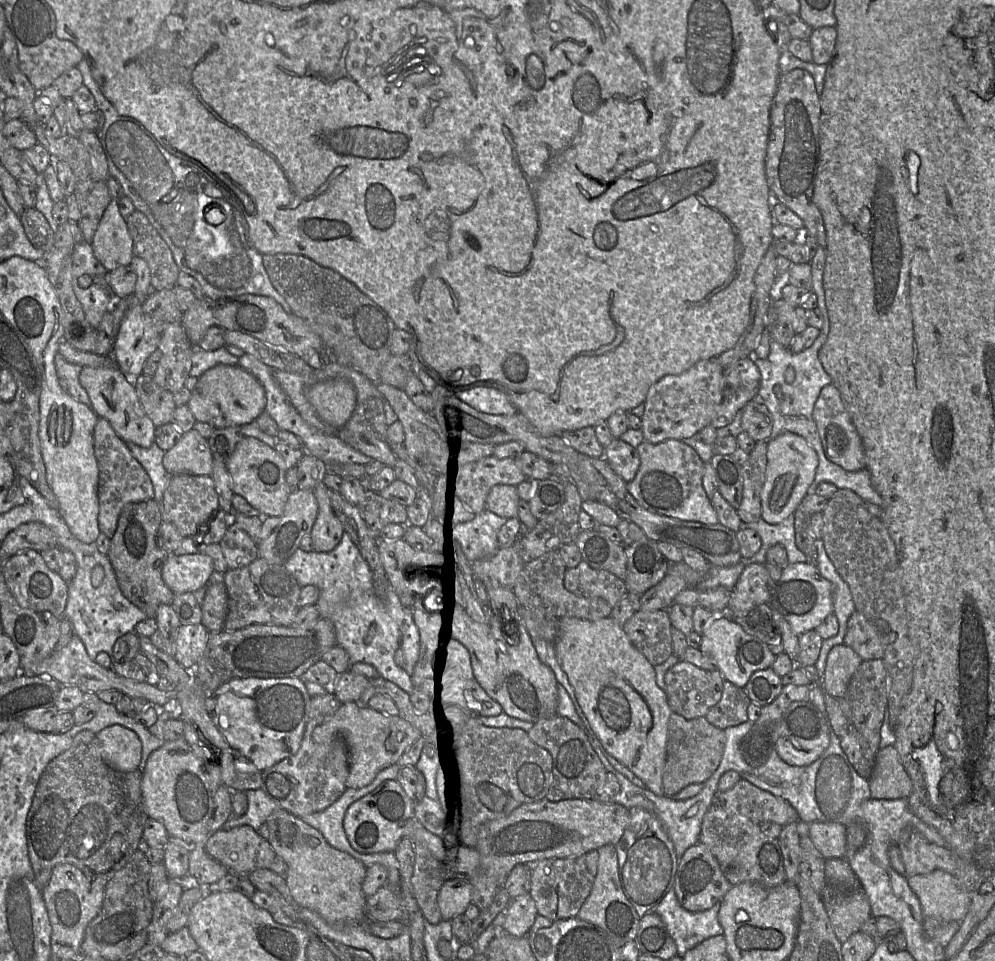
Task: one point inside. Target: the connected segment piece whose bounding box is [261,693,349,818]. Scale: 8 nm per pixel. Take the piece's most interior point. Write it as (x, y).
(309, 781)

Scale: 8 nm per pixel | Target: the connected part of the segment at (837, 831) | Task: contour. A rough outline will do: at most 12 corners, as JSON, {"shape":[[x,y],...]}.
{"shape":[[814,821],[809,837],[825,859],[847,859],[845,825]]}

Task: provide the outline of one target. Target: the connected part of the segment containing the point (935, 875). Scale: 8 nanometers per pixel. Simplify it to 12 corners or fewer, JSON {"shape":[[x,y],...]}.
{"shape":[[935,869],[907,877],[924,920],[960,922],[971,896]]}

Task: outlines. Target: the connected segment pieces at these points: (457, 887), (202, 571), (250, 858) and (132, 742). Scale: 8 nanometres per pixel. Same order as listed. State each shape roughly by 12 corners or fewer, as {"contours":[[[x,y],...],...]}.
{"contours":[[[447,879],[437,904],[442,919],[465,914],[472,903],[469,880]],[[201,553],[171,554],[162,569],[176,594],[195,593],[214,572]],[[249,825],[210,833],[208,855],[237,876],[277,857]],[[121,725],[96,733],[98,752],[112,769],[138,769],[142,745]]]}

